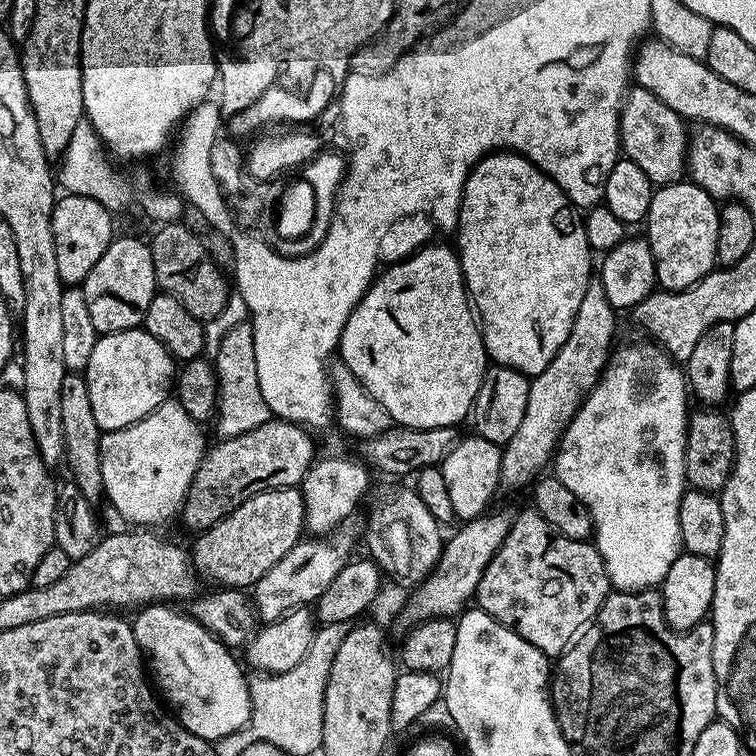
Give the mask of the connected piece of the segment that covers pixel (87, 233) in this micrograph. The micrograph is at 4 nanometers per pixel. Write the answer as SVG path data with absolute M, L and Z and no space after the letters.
M64 194L57 199L52 211L52 229L58 254L58 274L65 286L83 285L86 274L94 270L94 262L106 254L114 239L112 220L113 213L94 198Z

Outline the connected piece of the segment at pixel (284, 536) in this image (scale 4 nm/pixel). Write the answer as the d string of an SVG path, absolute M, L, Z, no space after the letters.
M299 487L268 488L246 498L232 512L227 512L217 524L203 529L190 544L192 567L201 577L213 580L213 585L226 588L251 589L305 535L306 506Z

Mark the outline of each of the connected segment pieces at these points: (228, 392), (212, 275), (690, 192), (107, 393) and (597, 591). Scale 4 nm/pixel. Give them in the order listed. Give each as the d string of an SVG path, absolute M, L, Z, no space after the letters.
M250 322L239 324L223 336L222 346L215 351L214 367L217 381L217 413L214 425L221 439L236 437L257 429L273 419L262 388L258 383L258 368L254 359L254 334Z
M184 222L161 224L150 239L157 289L182 302L194 318L202 322L214 318L226 306L230 295L230 280L212 261L208 248L184 225Z
M677 182L657 187L653 191L646 221L646 239L654 258L656 282L663 291L686 290L717 267L719 217L717 201L697 184Z
M143 326L97 335L90 362L83 371L90 386L90 402L101 433L122 430L150 414L169 399L174 388L172 355Z
M535 510L517 511L502 546L494 558L490 558L482 574L482 582L478 582L474 604L502 626L514 630L545 657L556 658L567 652L580 633L592 623L609 591L608 571L595 543L566 538Z

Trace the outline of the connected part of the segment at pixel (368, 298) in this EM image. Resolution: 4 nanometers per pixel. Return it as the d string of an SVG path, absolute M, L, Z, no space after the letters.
M429 242L413 256L381 271L366 294L354 306L340 335L338 356L362 382L362 386L390 414L393 425L402 428L456 428L469 419L472 403L490 367L484 348L484 333L464 284L455 247Z

